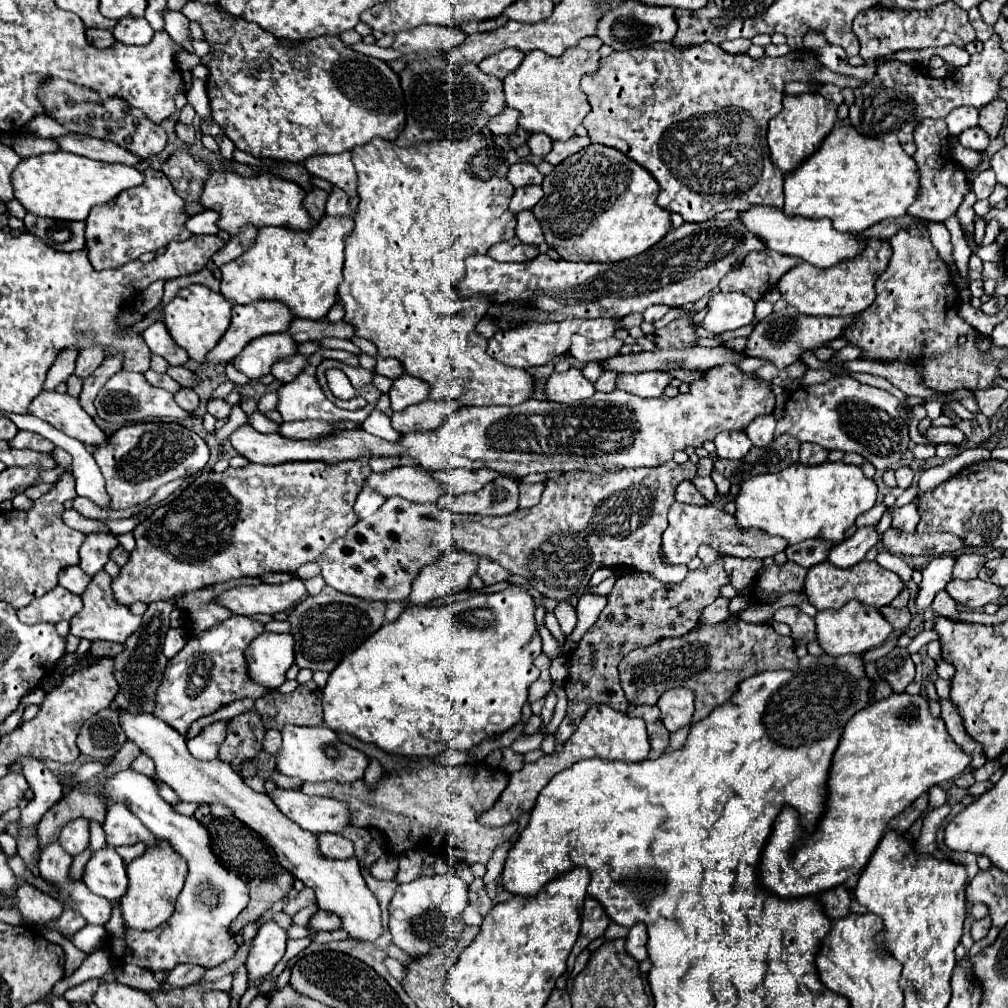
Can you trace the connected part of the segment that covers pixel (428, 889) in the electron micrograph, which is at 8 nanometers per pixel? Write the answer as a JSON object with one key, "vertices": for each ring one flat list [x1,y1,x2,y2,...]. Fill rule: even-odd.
{"vertices":[[457,875,419,877,411,883,399,885,389,903,389,929,393,943,411,957,427,955,435,947,451,943,453,937,457,937,457,933,461,933,465,927,461,911,469,905,467,897,469,889]]}

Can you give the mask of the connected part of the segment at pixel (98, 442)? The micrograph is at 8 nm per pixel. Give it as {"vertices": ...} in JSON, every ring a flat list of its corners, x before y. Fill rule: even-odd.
{"vertices":[[41,391,27,411,29,415,35,415,47,423,51,423,55,429,63,431,65,435,93,447,101,447,107,443,107,435,95,425,95,421,81,409,79,401,61,395,55,391]]}

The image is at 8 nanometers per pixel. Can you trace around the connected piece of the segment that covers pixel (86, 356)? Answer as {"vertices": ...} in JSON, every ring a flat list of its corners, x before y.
{"vertices":[[99,345,83,349,77,357,77,365,75,365,73,375,79,377,79,379,87,379,101,365,103,359,105,359,105,351,101,351]]}

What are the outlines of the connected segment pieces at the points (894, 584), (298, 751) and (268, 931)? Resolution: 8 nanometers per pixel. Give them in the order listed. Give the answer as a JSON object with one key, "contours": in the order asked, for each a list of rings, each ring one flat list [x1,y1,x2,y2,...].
{"contours":[[[863,559,861,563,849,567,849,569,839,569,827,561,811,567,807,571,807,579,805,579,805,593,809,597,809,601,819,609,839,609,843,607,847,601,857,599,865,605,871,605,875,609,881,609,885,605,889,605,903,589,903,581,893,573,883,569,877,561,867,561]],[[287,725,283,729,283,749,277,757,277,769,283,775,299,777,307,783,321,781,337,781,337,783,353,783,363,779,363,773,369,765,369,757,359,749,345,745,337,733,329,727,297,727]],[[265,921,259,927,245,963,249,983,259,983,259,979,273,971,277,961,285,955,285,941,287,933,275,921]]]}

